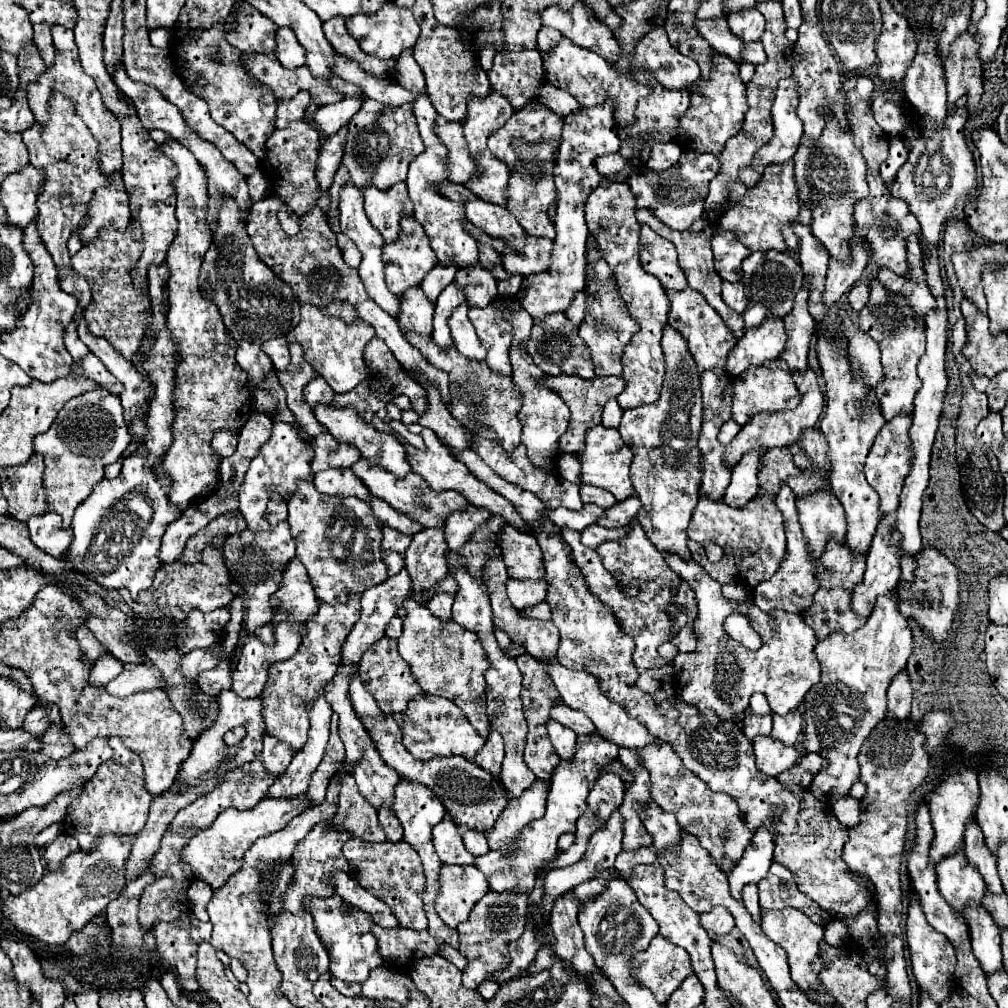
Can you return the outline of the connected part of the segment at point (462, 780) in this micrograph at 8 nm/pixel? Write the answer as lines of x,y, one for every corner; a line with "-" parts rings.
387,714
381,720
361,718
361,722
365,724
367,732
371,734
381,758
387,762
387,766
397,770
397,774
401,778
411,780
411,782
421,782
429,790
433,790
433,794
443,802
445,810
451,814
451,818
459,826
467,826
469,830
477,830
477,832
489,832
491,830
497,816
503,812
503,808
509,802
507,790
503,790
501,784
491,774
487,774
485,770
475,766
475,762
471,762
467,758
459,758
459,756
433,758
427,762
415,760
407,750
403,750
399,724

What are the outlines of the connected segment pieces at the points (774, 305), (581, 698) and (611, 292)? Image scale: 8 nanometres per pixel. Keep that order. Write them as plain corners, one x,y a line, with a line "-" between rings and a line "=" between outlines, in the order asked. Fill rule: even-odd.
753,252
749,258
743,260
743,280
745,284
745,294
749,298
749,306
743,312
745,318
745,328
759,326
765,318
777,316
783,318
789,314
795,294
803,286
803,270
801,266
785,252
=
543,660
547,666
547,674
553,680
561,700
573,708
573,710
581,710
585,712
591,722
597,726
597,732
603,738
611,738
611,742
615,742
617,746
625,746
625,748
639,748
639,746
647,746
651,742
659,742
653,734
647,732
647,728
641,722
635,722
635,718
627,716
627,712
617,704
607,700
607,696
599,690
599,682
595,676
585,674
585,672
575,672
575,670
567,670
563,668
557,660
=
615,280
603,284
597,290
597,294
589,294
585,288
585,294
587,294
587,314
585,314
585,320
579,324
579,336
585,340
585,344
591,350
595,374
597,376
621,376
621,372
623,372
623,368
621,368
623,348
631,340
631,336
637,332
639,324
629,314
627,304
621,298

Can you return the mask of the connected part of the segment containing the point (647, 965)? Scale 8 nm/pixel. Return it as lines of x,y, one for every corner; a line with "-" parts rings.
659,934
651,940
647,950
635,954
633,962
635,982
647,986
659,1004
667,1004
669,996
675,988
679,988
683,978
693,972
689,954

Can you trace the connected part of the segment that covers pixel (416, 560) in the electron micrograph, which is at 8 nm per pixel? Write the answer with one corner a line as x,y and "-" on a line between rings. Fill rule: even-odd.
443,526
423,528
413,536
407,548
405,568
411,574
413,590
429,590
439,578
445,578
447,568
447,540

